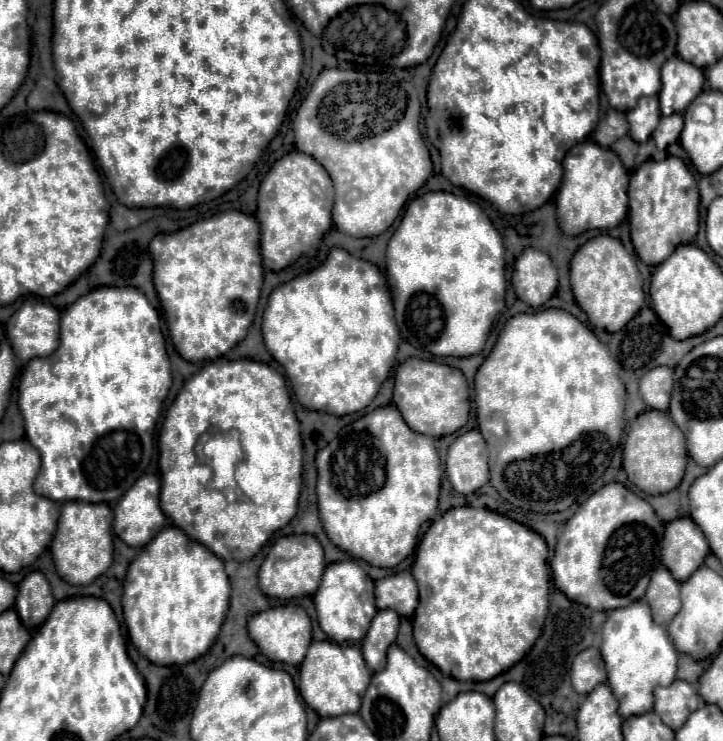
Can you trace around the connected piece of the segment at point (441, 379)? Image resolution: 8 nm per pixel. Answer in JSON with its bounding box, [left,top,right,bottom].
[393,358,471,438]

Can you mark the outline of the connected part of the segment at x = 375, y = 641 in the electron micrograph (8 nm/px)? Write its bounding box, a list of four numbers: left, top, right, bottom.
[361,610,399,672]

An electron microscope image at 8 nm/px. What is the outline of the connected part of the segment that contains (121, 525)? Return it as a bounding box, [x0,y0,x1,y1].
[113,474,165,546]

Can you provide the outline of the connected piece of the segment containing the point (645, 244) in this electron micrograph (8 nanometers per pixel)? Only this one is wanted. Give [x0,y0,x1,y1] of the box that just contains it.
[629,156,699,266]

